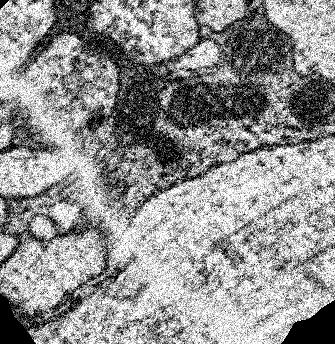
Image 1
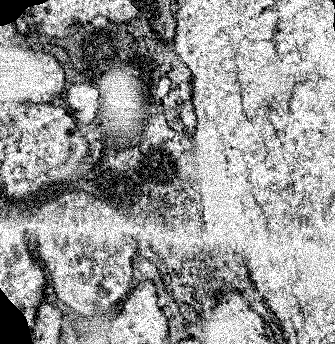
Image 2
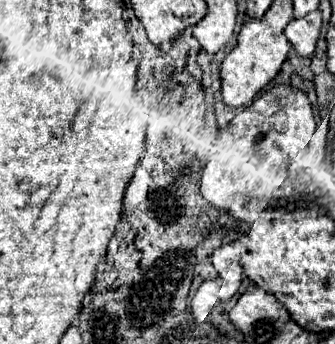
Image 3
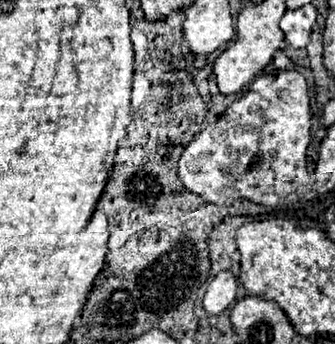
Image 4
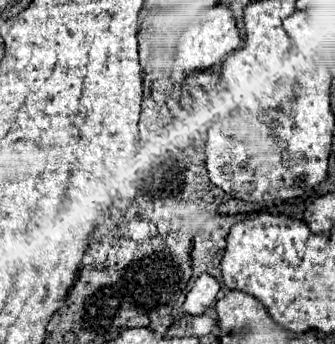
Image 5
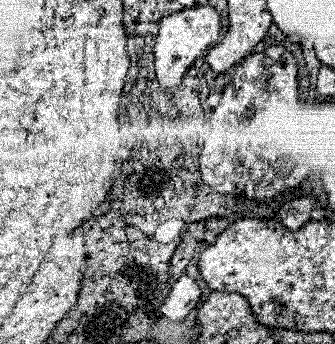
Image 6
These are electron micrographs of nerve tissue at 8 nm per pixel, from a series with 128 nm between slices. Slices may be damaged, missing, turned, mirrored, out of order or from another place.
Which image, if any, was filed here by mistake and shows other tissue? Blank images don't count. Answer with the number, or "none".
none

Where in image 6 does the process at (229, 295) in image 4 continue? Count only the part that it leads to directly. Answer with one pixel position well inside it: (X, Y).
(185, 294)

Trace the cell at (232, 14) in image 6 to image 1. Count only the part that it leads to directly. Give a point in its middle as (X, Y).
(15, 172)

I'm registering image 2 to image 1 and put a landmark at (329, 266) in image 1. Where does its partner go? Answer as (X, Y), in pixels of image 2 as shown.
(298, 28)

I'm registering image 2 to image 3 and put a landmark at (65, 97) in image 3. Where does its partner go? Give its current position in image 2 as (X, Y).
(298, 226)

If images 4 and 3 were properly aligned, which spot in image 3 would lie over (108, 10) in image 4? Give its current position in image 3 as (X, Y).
(110, 17)

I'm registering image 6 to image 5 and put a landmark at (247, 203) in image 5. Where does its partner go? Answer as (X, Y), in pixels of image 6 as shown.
(238, 203)

